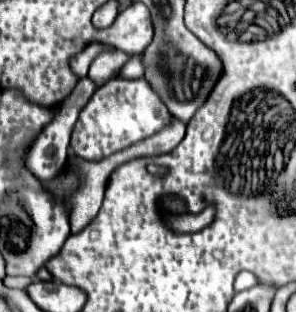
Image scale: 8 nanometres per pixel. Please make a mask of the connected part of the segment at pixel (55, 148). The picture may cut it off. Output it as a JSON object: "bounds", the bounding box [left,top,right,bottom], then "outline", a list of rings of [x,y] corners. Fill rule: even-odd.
{"bounds":[25,77,95,181],"outline":[[[85,77],[85,79],[81,79],[79,83],[77,83],[77,87],[75,87],[75,91],[55,109],[55,117],[53,117],[53,121],[39,133],[39,137],[33,141],[33,145],[29,147],[29,153],[27,153],[27,157],[25,157],[25,165],[27,165],[27,169],[37,177],[37,179],[41,179],[41,181],[51,181],[63,167],[65,167],[65,163],[67,163],[67,153],[69,153],[69,137],[71,137],[71,131],[73,131],[73,125],[75,125],[75,121],[77,121],[77,115],[79,115],[79,111],[83,109],[83,105],[89,101],[89,95],[91,93],[95,93],[95,83],[89,83],[89,79]]]}

